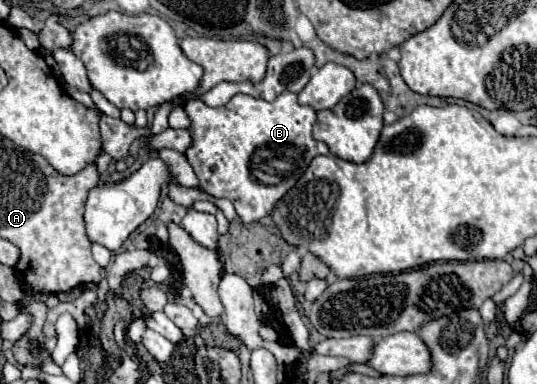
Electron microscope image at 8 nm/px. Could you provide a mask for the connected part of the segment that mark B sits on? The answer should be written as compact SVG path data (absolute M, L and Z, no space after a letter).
M283 92L273 102L235 94L221 108L189 100L183 108L191 120L187 130L193 140L193 146L185 152L187 162L193 166L205 192L233 202L243 224L269 216L283 194L307 170L309 162L319 154L329 154L327 144L311 136L315 110L297 104L297 94L293 92Z

